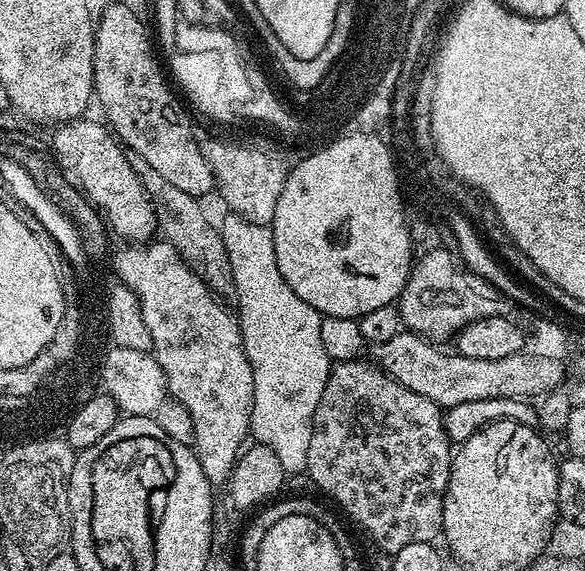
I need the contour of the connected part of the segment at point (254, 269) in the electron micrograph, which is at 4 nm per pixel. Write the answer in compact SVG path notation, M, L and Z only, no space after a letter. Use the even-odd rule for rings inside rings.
M233 212L220 222L224 248L232 264L234 277L234 294L238 298L236 317L242 327L242 346L252 368L254 377L254 403L250 413L250 434L253 441L260 446L272 448L287 475L302 474L308 464L308 440L312 440L314 413L320 404L320 396L328 384L332 361L324 350L321 340L321 322L323 315L312 308L280 276L276 264L274 231L269 225L261 226Z

